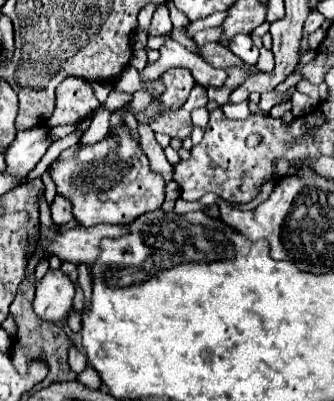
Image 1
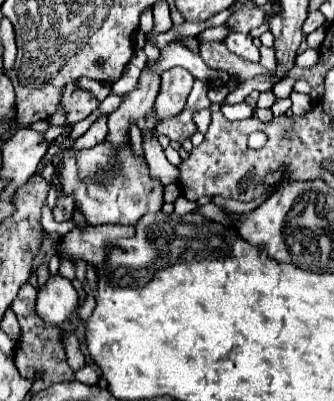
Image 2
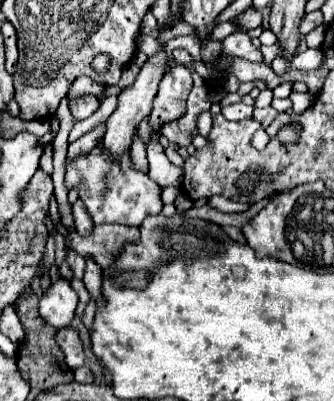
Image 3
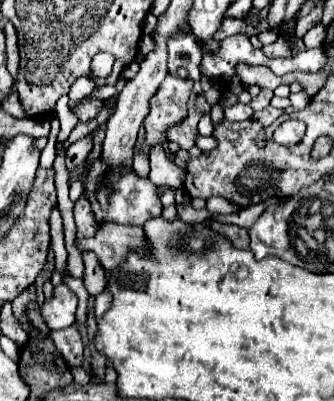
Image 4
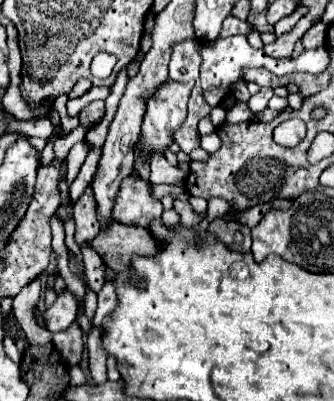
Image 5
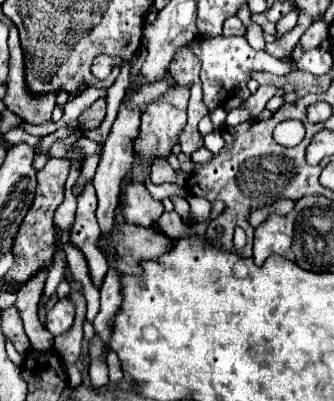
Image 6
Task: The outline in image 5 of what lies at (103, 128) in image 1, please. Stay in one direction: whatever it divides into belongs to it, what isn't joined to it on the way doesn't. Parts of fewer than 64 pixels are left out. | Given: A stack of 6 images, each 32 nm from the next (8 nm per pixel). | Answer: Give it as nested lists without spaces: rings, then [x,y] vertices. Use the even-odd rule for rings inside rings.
[[[84,141],[76,143],[68,152],[65,159],[67,163],[67,184],[70,186],[80,172],[80,168],[88,154],[88,149]]]

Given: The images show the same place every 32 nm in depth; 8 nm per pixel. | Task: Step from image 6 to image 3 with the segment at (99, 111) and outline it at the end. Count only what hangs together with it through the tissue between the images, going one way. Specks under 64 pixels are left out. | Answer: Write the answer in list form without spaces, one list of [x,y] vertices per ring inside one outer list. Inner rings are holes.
[[[82,96],[70,102],[70,110],[76,116],[76,120],[84,120],[88,116],[92,116],[100,106],[100,100],[96,96]]]

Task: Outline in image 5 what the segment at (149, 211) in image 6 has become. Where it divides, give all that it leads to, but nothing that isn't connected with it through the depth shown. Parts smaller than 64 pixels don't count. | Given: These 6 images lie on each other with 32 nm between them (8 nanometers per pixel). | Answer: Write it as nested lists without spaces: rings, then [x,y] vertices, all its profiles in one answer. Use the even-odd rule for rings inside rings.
[[[128,176],[120,184],[120,192],[116,196],[116,204],[112,210],[112,218],[122,224],[148,226],[152,220],[160,218],[164,212],[162,202],[152,198],[146,180]]]

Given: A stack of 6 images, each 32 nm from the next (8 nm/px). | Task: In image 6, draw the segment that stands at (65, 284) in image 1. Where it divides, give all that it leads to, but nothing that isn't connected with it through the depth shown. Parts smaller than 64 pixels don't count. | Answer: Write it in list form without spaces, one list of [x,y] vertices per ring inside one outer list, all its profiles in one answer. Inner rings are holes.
[[[58,300],[56,306],[48,312],[46,316],[46,328],[48,332],[52,332],[52,336],[60,336],[66,334],[74,324],[74,308],[72,302],[66,300]]]

